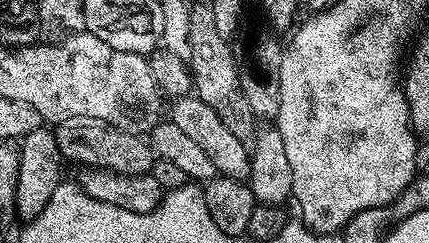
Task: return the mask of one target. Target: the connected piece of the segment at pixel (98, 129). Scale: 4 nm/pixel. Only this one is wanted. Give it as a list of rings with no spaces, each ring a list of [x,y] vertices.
[[[72,117],[57,124],[54,132],[65,162],[72,161],[86,169],[115,171],[121,175],[144,175],[154,166],[156,156],[153,146],[143,136],[121,131],[104,121],[96,121],[92,117]]]

